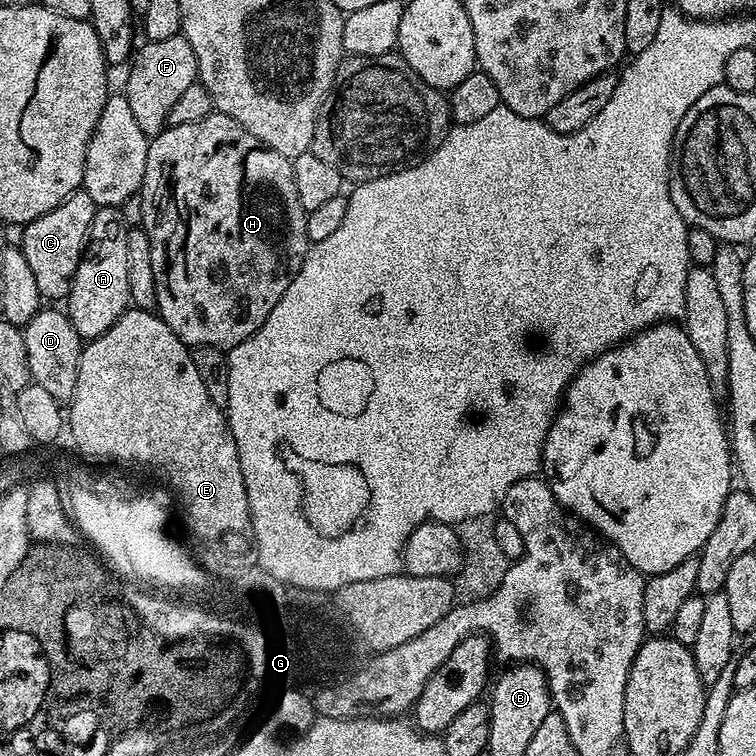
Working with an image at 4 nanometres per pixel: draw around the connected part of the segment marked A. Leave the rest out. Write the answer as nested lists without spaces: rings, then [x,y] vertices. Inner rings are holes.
[[[97,207],[94,222],[88,231],[90,247],[74,274],[72,289],[66,301],[70,322],[85,341],[106,334],[106,330],[110,330],[110,326],[114,326],[114,322],[118,322],[118,318],[130,307],[130,262],[126,262],[129,227],[119,208]]]

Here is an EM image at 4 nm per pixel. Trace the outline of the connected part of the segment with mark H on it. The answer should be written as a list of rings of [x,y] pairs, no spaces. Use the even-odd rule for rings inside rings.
[[[213,111],[211,116],[202,118],[202,122],[186,122],[182,126],[166,126],[161,132],[148,141],[146,154],[146,174],[139,190],[142,198],[142,225],[150,238],[150,262],[154,266],[154,286],[158,290],[155,311],[178,334],[182,343],[189,346],[218,346],[222,349],[238,346],[238,342],[246,342],[250,334],[254,334],[270,318],[270,310],[278,306],[282,294],[286,294],[286,286],[290,286],[292,277],[298,274],[305,256],[308,255],[310,241],[306,234],[308,213],[304,211],[302,202],[298,202],[298,190],[294,190],[294,174],[292,160],[264,147],[254,134],[250,134],[234,118]]]

